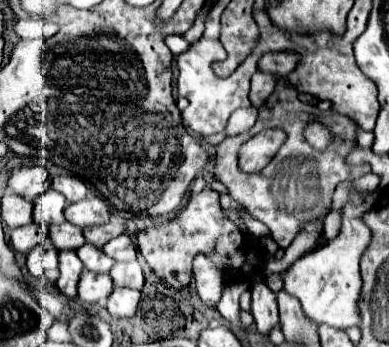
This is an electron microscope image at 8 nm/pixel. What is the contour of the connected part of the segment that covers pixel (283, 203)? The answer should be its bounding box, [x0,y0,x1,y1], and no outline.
[215,79,369,249]

